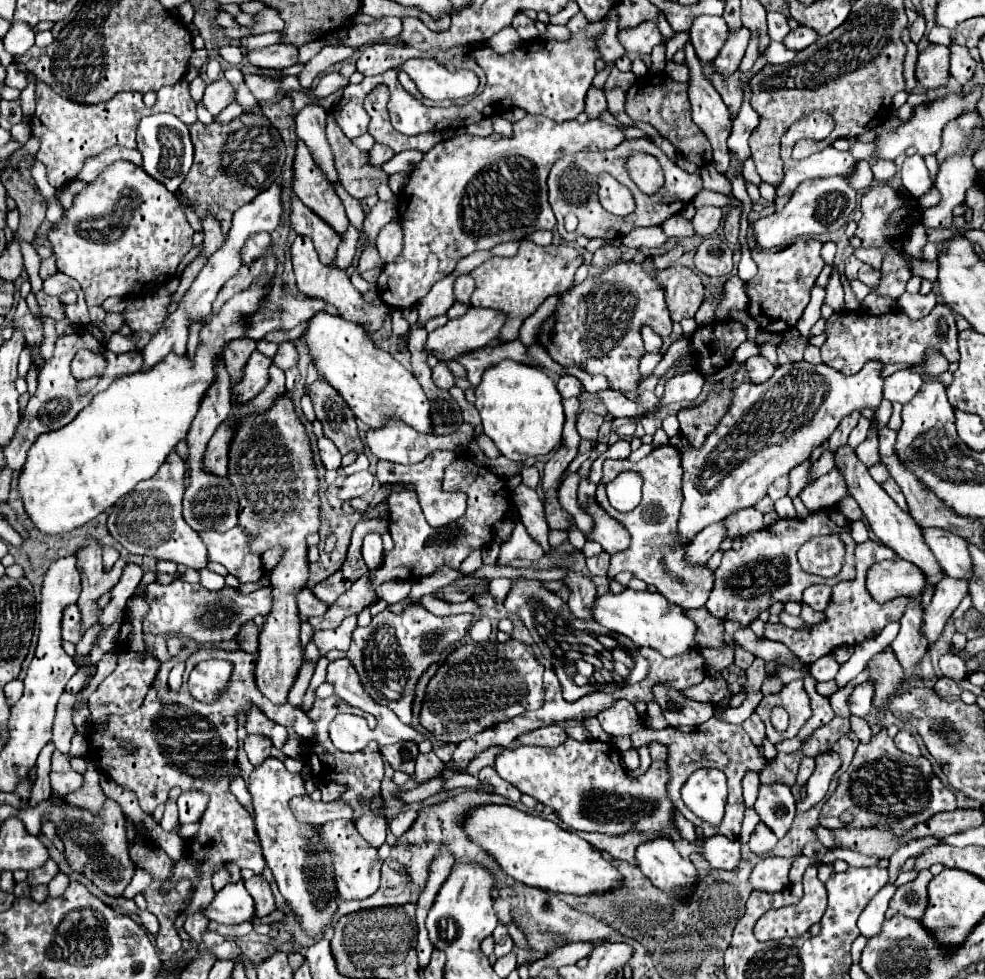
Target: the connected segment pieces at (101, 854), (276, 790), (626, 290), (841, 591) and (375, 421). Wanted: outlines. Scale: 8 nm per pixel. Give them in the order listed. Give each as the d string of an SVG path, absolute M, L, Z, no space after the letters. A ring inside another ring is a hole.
M52 794L50 800L54 808L50 814L42 816L42 824L52 822L56 826L56 834L64 842L64 856L70 868L78 874L84 874L104 894L120 896L134 876L134 864L128 856L124 814L120 806L114 800L106 800L102 812L92 814L82 808L66 806L58 794Z
M266 758L258 770L252 772L248 790L254 800L254 822L262 844L262 854L268 868L274 874L280 894L290 906L292 914L300 922L308 938L324 938L338 910L338 890L334 880L334 866L330 862L330 850L320 840L318 824L304 824L292 816L288 802L294 796L306 796L304 780L298 774L286 770L284 762L278 758Z
M618 262L606 268L602 274L588 276L582 284L576 284L566 294L562 294L558 298L556 310L542 322L536 340L546 348L550 358L556 360L558 364L576 366L576 368L582 366L588 374L604 374L614 390L626 394L626 392L634 392L640 380L638 364L644 354L644 340L640 334L642 326L650 326L652 330L658 330L660 336L670 336L672 320L666 310L664 288L660 286L660 282L652 272L644 270L642 264Z
M866 540L864 544L856 546L856 556L858 556L856 578L848 580L848 582L838 582L834 586L832 602L830 602L830 606L824 612L826 614L826 622L812 626L810 632L798 632L798 630L792 630L792 628L784 626L784 624L772 624L772 622L768 622L764 626L764 636L768 640L782 642L784 646L788 646L805 664L810 665L824 656L824 654L830 654L834 648L860 644L860 642L864 642L868 638L878 636L888 622L896 622L902 616L902 610L906 608L906 596L900 596L900 598L894 598L890 602L878 604L878 602L874 602L870 598L870 594L866 590L866 570L874 562L878 562L878 560L886 560L886 558L894 560L896 558L894 550L890 550L884 544L878 544L876 540Z
M318 312L312 320L308 320L308 332L302 342L310 348L312 362L318 366L322 378L340 392L356 418L360 418L366 426L380 428L386 420L394 418L422 434L432 434L430 400L426 398L420 382L410 370L398 364L392 354L376 348L372 338L358 324Z

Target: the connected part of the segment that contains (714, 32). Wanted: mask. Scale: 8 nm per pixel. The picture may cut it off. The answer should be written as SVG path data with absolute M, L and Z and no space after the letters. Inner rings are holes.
M698 16L690 28L690 42L702 62L712 62L726 42L728 26L722 16Z

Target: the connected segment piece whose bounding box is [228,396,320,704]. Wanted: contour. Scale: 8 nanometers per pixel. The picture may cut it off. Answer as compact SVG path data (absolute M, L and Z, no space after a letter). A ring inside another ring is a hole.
M278 398L268 412L246 418L238 426L230 446L228 478L234 482L240 498L238 526L254 534L254 548L262 552L264 548L272 548L276 544L286 548L280 564L270 574L270 587L274 588L274 610L266 618L264 630L260 632L258 660L254 670L258 690L270 702L286 704L288 692L296 682L300 666L304 664L296 594L298 588L306 586L308 578L306 536L318 532L320 526L318 476L312 462L312 450L306 430L294 414L290 398Z

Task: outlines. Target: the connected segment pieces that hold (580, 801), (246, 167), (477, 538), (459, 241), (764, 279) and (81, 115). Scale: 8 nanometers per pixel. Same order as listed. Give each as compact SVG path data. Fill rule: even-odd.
M568 738L556 750L544 750L540 746L502 750L496 758L494 770L522 794L550 806L568 830L598 832L608 836L642 832L654 834L656 838L680 838L674 828L676 808L668 796L670 772L668 764L662 760L654 760L642 776L634 778L620 764L620 754L612 744L596 740L576 742Z
M242 114L222 126L218 122L208 126L194 122L190 124L190 138L194 144L194 164L180 190L200 206L218 202L226 210L236 212L262 190L268 190L282 174L286 148L278 130L262 114Z
M460 458L460 462L452 462L444 472L444 490L446 492L464 492L468 496L466 514L444 530L434 530L426 522L416 492L394 492L388 498L390 504L390 536L394 540L394 548L384 552L382 564L370 570L372 580L370 586L378 588L384 582L392 580L418 580L440 566L460 568L462 560L476 548L482 548L492 540L492 526L500 522L510 508L510 490L504 480L500 480L490 468L474 464L470 458Z
M528 114L514 124L510 138L500 134L492 134L488 138L462 134L438 142L410 172L408 186L404 186L400 194L398 222L404 234L402 252L380 272L378 292L382 302L400 310L412 308L430 292L432 284L446 278L464 256L478 250L492 250L502 242L520 242L536 230L552 230L556 226L556 218L546 198L546 178L552 164L564 154L576 154L580 150L612 150L624 140L626 136L620 128L602 120L588 120L584 124L570 120L558 124L548 118Z
M796 240L782 252L758 252L756 248L750 250L752 260L758 266L758 274L746 282L746 296L748 296L748 314L758 322L758 326L772 334L782 334L800 320L804 308L810 302L810 290L824 268L820 258L822 242L810 240Z
M36 82L36 94L36 114L30 122L32 134L38 136L42 142L36 160L40 160L46 166L48 180L54 188L60 188L66 182L74 180L74 174L82 170L82 162L86 158L100 154L110 146L136 148L138 122L144 116L152 114L152 110L144 106L142 94L138 92L122 92L114 96L110 102L104 102L102 106L78 106L76 102L70 102L54 94L50 86L42 82Z

